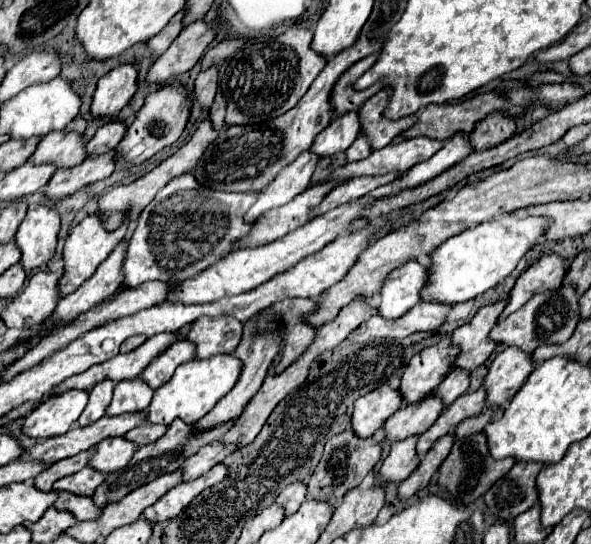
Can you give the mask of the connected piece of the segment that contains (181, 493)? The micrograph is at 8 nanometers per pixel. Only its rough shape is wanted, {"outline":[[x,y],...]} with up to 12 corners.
{"outline":[[217,464],[197,480],[177,484],[145,520],[159,524],[175,518],[197,494],[227,476]]}

